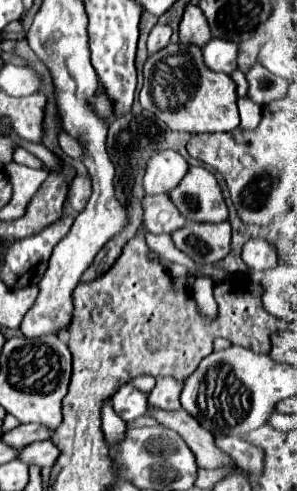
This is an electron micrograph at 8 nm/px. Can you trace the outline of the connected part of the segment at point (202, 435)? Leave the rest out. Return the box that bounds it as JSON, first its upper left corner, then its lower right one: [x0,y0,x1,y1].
[151,409,231,467]

